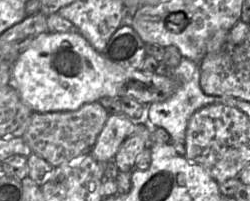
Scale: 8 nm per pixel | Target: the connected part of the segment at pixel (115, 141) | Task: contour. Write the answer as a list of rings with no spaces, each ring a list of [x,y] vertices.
[[[125,114],[110,115],[97,137],[90,155],[98,162],[114,159],[121,144],[131,136],[136,126],[145,121],[132,121]]]

